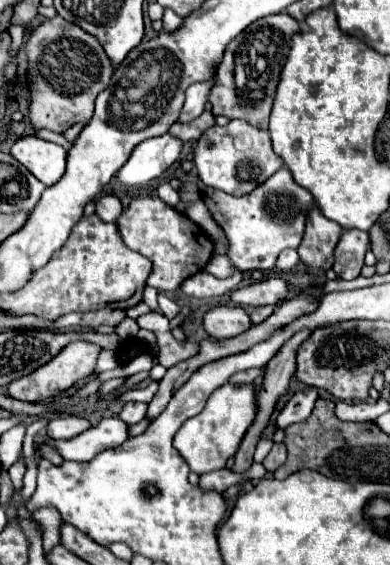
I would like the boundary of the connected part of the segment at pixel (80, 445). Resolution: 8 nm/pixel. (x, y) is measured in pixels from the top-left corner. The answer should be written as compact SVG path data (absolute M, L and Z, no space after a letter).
M104 417L94 429L88 429L86 433L54 441L54 449L62 455L64 461L90 461L96 457L96 453L114 449L122 445L128 439L128 427L118 417Z

